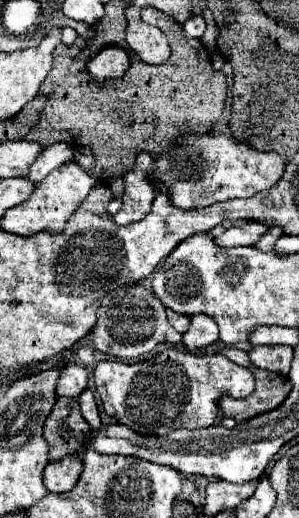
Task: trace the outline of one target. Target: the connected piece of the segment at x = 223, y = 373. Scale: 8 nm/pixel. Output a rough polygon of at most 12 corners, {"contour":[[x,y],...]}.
{"contour":[[177,347],[101,361],[107,415],[139,435],[215,425],[251,371]]}

